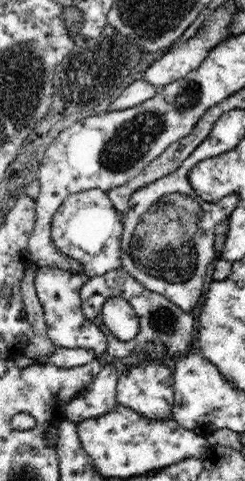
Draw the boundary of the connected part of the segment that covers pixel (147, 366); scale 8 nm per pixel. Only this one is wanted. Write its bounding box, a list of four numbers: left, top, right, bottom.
[117,358,175,421]

